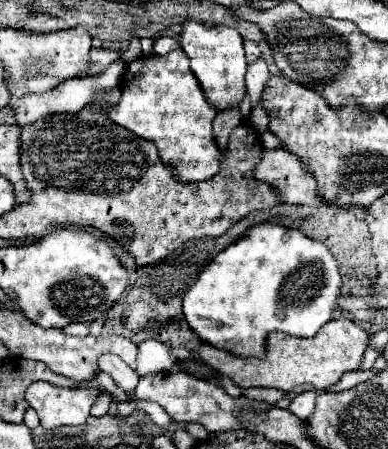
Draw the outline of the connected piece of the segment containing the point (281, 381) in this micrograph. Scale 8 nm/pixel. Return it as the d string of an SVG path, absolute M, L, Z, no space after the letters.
M337 318L329 320L313 338L297 338L273 332L269 336L269 348L265 360L237 358L209 344L201 346L199 356L217 372L229 376L233 384L239 388L257 386L257 388L275 388L287 392L299 384L311 384L317 392L323 392L329 386L337 384L345 372L359 370L367 346L369 346L369 334L363 328L359 328L349 318Z

